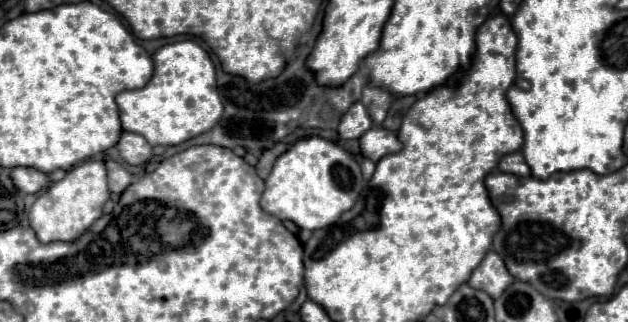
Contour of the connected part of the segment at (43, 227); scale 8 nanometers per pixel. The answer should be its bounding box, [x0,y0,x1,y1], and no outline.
[29,159,109,243]

